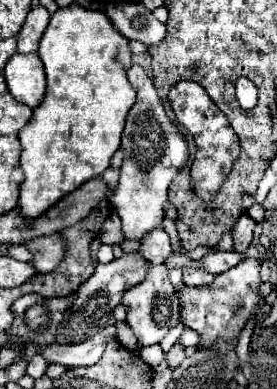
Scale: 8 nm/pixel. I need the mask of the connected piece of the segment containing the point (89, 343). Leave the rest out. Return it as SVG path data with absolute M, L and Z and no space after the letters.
M106 326L102 328L96 336L80 342L80 344L48 344L40 350L40 356L44 356L50 364L62 364L66 368L74 366L92 366L100 360L106 342L116 336L116 326Z

